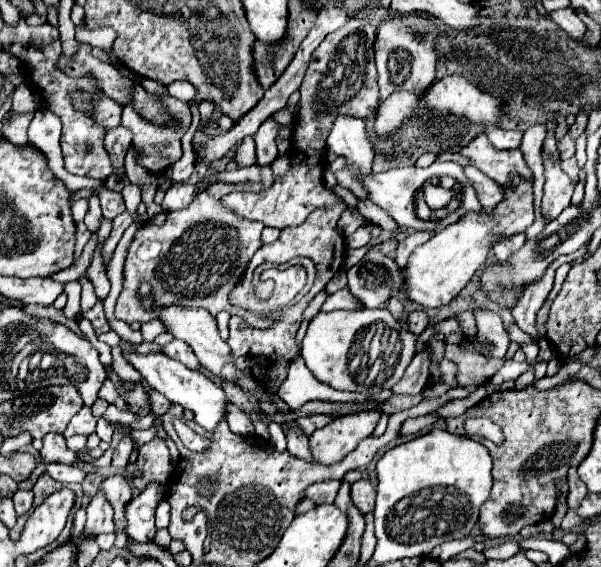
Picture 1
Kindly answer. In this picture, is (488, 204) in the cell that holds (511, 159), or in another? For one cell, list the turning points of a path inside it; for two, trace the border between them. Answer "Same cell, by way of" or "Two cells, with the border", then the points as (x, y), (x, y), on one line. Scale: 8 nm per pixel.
Two cells, with the border (470, 165), (476, 166), (481, 172), (484, 172), (484, 175), (492, 178), (502, 187)

